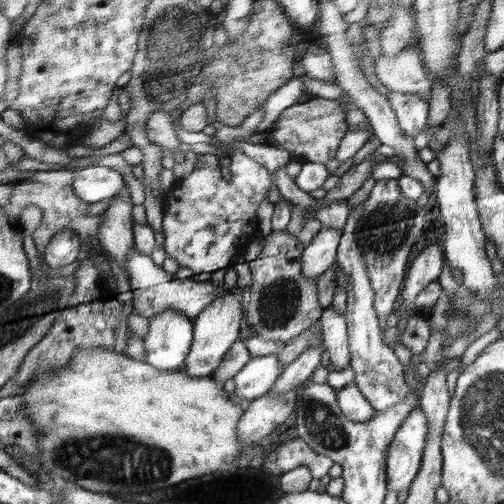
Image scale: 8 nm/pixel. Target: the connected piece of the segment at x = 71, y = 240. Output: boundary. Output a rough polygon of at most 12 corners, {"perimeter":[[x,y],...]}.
{"perimeter":[[61,230],[44,250],[50,269],[72,264],[80,254],[73,230]]}

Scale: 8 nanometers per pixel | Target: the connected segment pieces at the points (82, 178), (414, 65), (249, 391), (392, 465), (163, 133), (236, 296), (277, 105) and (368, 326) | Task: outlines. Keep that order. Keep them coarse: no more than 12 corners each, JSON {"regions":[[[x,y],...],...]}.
{"regions":[[[88,165],[74,172],[77,195],[90,204],[125,186],[116,169]],[[419,41],[398,56],[381,54],[376,77],[389,91],[420,95],[433,84]],[[277,353],[253,357],[233,378],[234,398],[254,401],[282,371]],[[413,409],[386,451],[387,490],[410,488],[431,425]],[[156,111],[144,126],[150,142],[166,153],[180,150],[170,113]],[[236,284],[194,318],[185,364],[211,377],[242,335],[242,293]],[[292,78],[268,96],[261,127],[272,126],[289,106],[308,94],[301,78]],[[365,202],[349,210],[336,262],[348,277],[350,366],[374,411],[410,392],[373,308],[355,237]]]}

